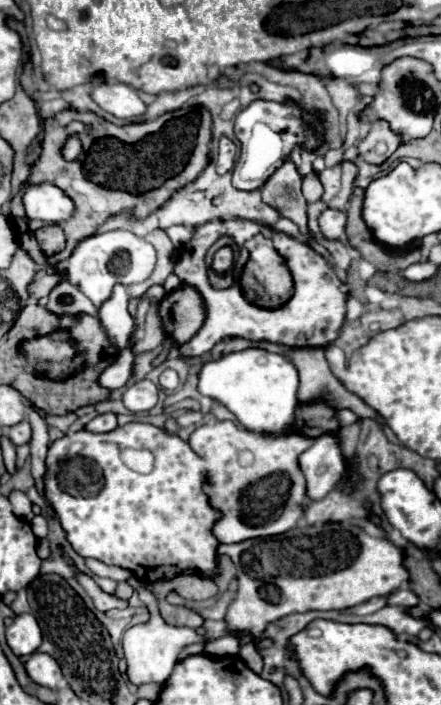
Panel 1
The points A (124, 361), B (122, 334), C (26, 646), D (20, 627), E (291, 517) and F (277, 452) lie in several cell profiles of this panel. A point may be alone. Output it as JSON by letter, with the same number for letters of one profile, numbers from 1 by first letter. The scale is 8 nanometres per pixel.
{"A":1,"B":2,"C":3,"D":3,"E":4,"F":4}

